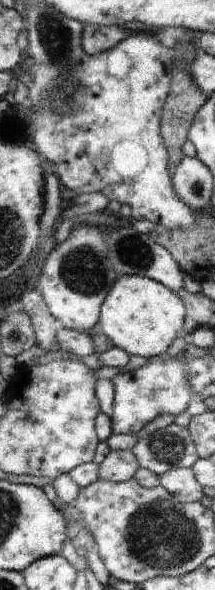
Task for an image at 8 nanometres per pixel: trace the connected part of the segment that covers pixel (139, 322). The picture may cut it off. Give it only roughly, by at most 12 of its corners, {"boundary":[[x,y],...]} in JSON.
{"boundary":[[120,275],[101,332],[128,355],[166,353],[184,325],[176,292]]}

